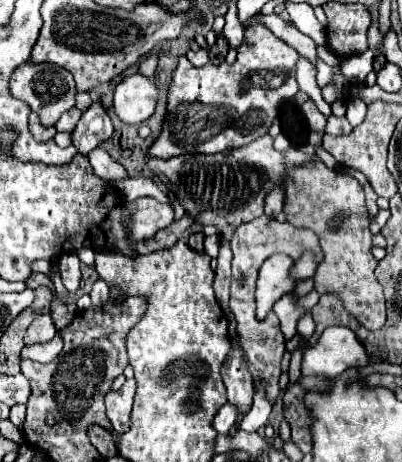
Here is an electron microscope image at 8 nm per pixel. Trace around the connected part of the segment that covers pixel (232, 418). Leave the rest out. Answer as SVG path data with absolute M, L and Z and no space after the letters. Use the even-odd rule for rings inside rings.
M227 403L227 405L225 405L223 409L219 409L219 413L215 415L215 419L213 419L213 429L215 429L217 433L221 433L221 435L227 435L227 433L231 433L235 421L237 421L237 413L235 413L235 409L231 409L231 405Z

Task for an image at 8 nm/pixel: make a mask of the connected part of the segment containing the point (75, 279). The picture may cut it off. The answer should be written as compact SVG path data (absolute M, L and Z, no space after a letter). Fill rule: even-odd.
M63 253L59 259L59 275L61 281L65 285L67 291L75 293L79 289L79 281L81 281L81 261L77 257L77 253Z

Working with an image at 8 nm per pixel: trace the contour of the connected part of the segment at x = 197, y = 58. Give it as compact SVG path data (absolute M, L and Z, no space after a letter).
M201 47L199 51L187 51L187 55L185 55L195 67L203 67L203 65L207 65L209 63L209 47Z

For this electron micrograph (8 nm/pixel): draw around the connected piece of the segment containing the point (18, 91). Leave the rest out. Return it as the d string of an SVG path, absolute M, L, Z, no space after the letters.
M23 63L19 65L19 69L15 71L15 77L11 77L11 93L13 97L29 103L31 111L35 111L41 117L41 123L47 125L55 125L57 119L69 111L71 107L75 107L75 81L73 75L53 63Z

